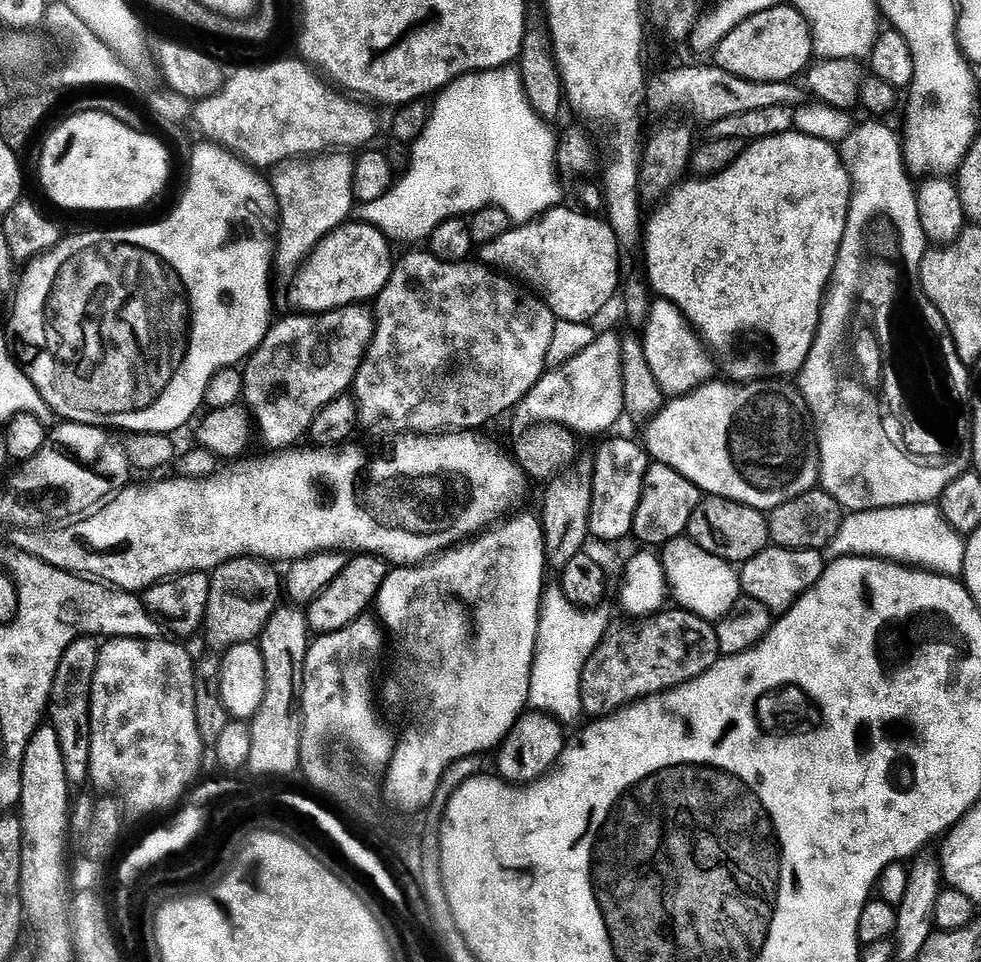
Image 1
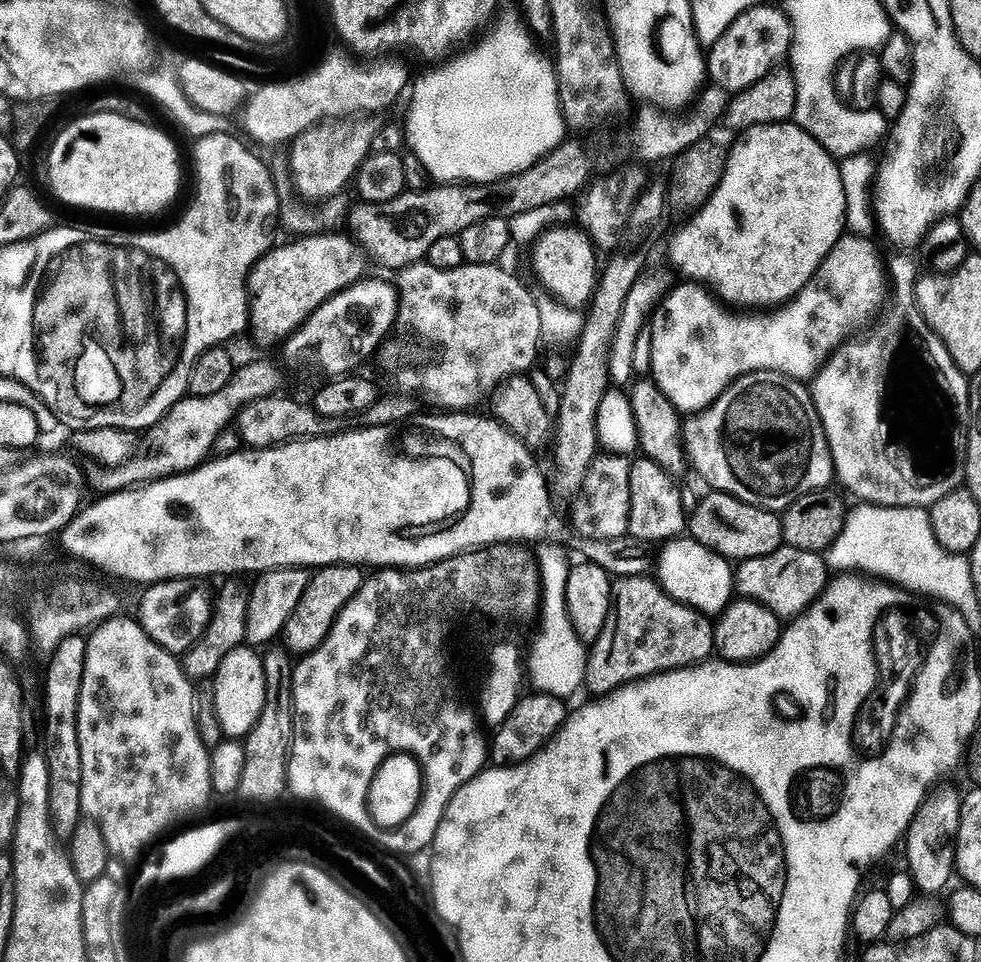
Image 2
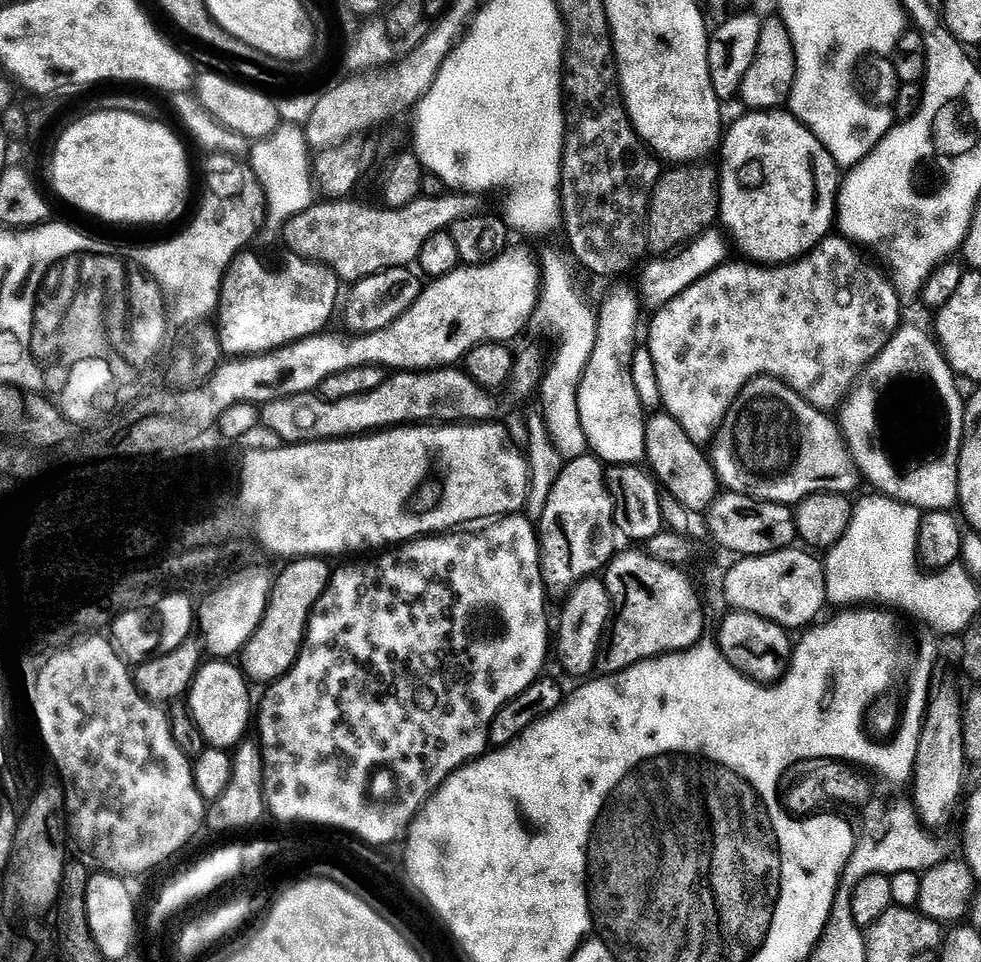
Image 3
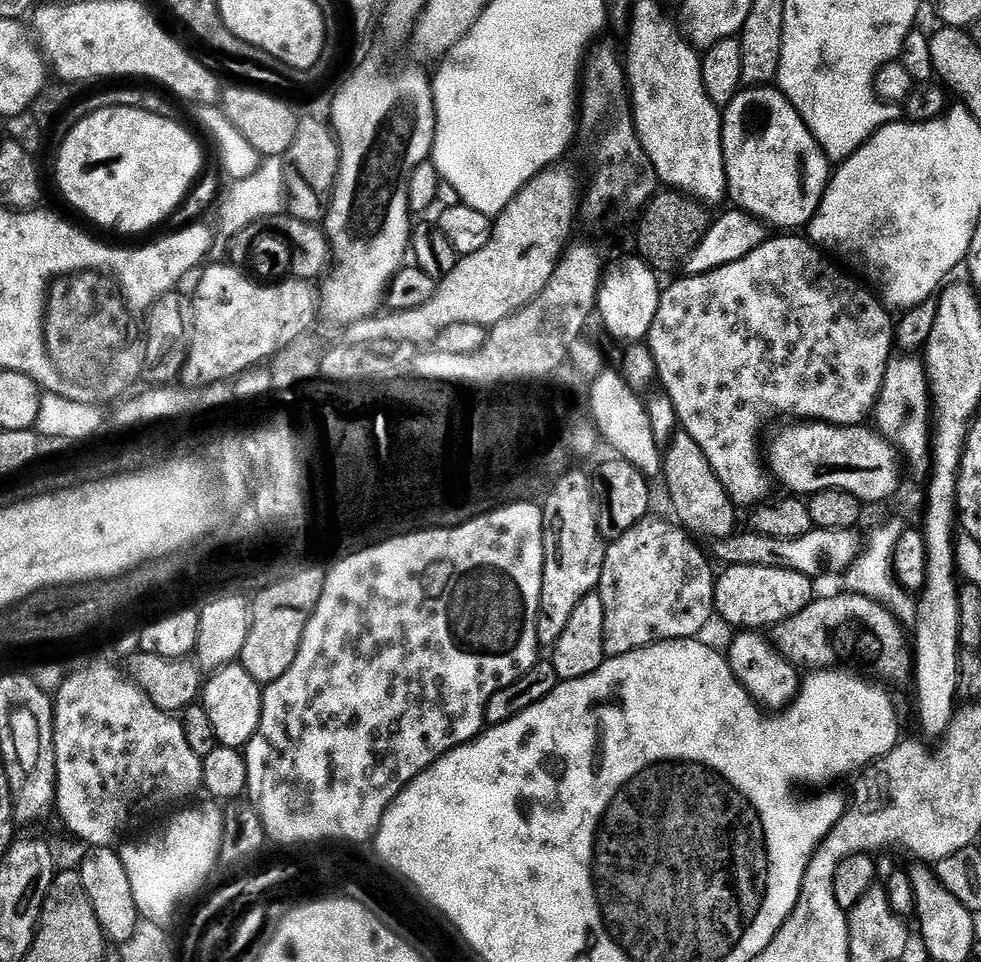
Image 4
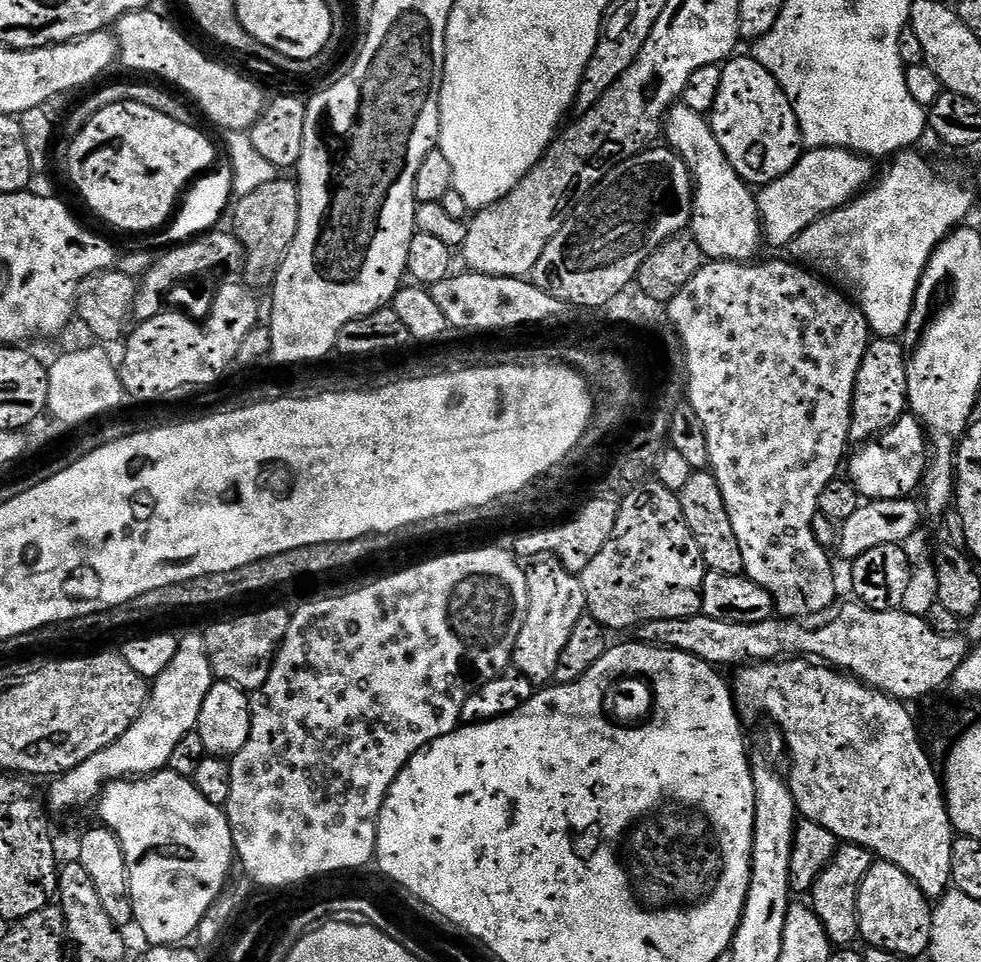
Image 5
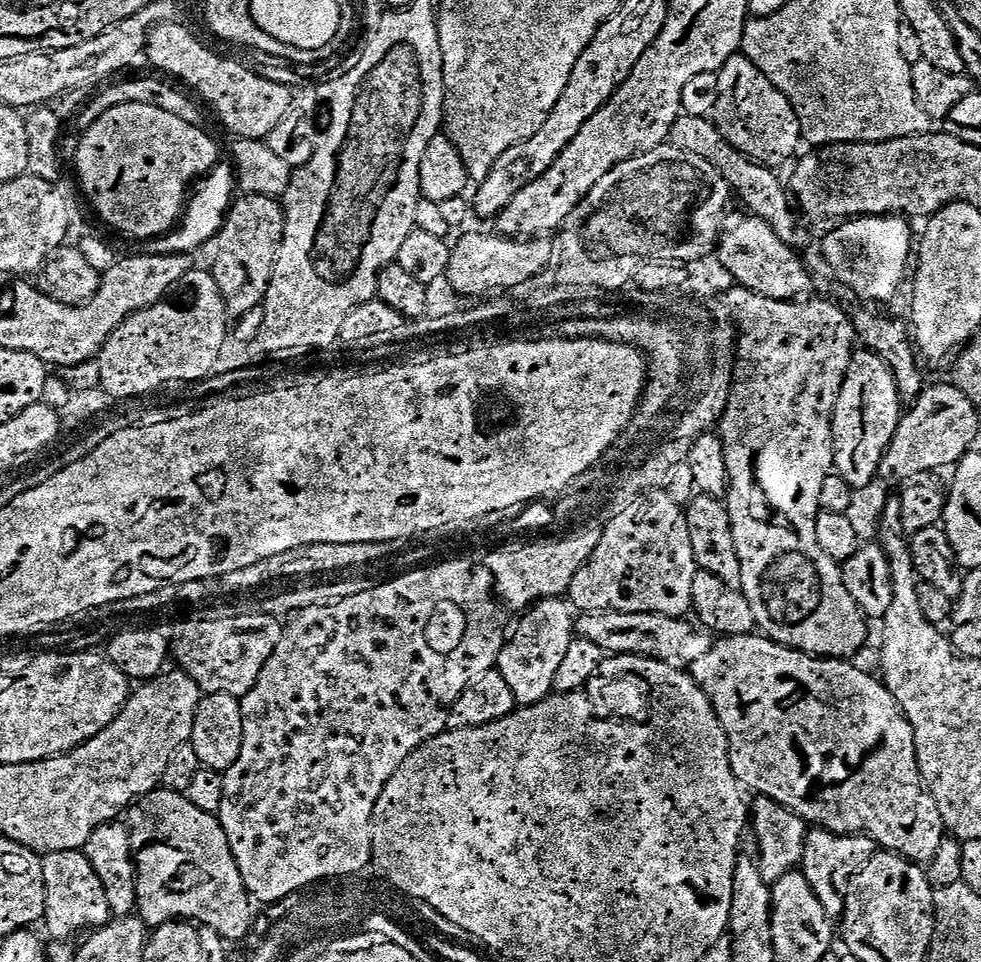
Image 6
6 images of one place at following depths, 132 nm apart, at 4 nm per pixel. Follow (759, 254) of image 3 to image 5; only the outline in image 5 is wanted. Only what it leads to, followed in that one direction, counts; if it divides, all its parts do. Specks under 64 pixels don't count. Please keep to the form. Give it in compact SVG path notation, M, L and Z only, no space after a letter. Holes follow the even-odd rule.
M729 59L723 65L722 86L710 113L710 123L713 134L718 138L718 146L722 146L730 166L734 166L747 185L763 186L782 178L798 163L805 147L804 138L800 134L800 123L792 109L792 101L779 82L760 65L759 59L736 59Z

